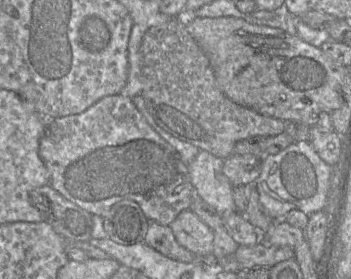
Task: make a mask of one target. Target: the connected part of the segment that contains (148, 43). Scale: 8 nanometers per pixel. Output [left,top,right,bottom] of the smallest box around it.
[140,19,285,159]

